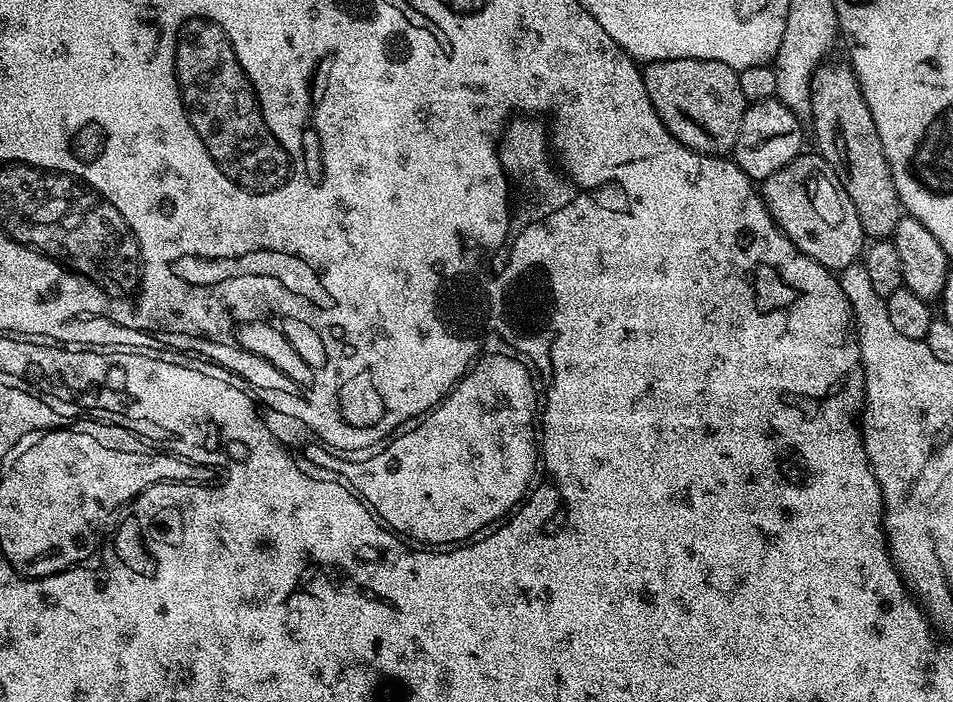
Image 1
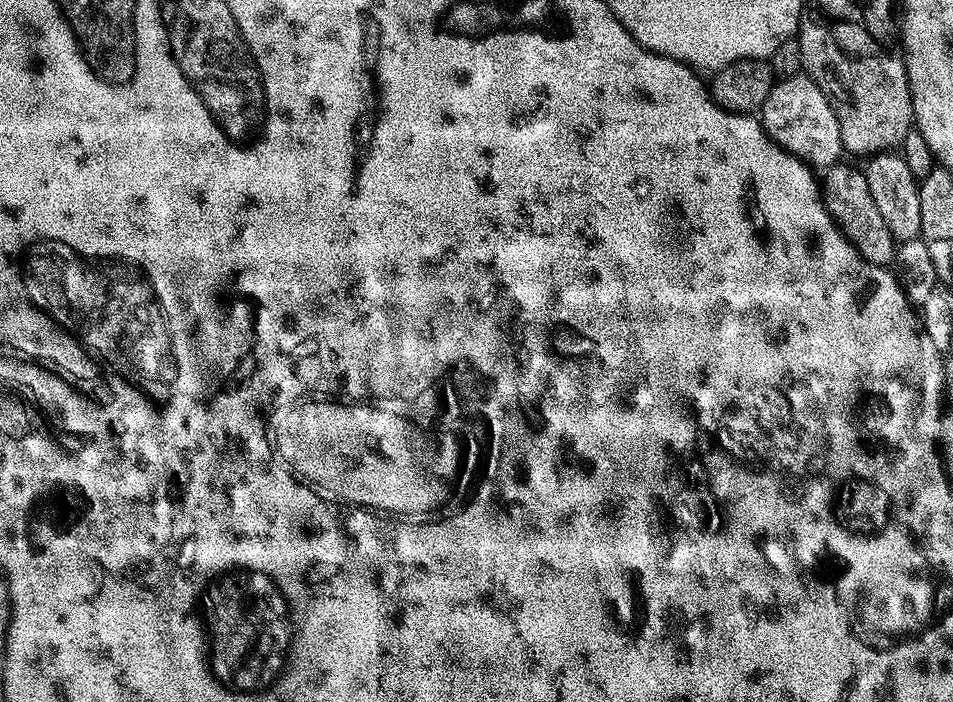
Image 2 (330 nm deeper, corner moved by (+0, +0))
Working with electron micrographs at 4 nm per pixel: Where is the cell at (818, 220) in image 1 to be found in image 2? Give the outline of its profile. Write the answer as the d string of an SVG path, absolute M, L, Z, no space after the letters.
M837 162L822 176L822 195L824 209L832 215L832 220L840 227L845 238L860 251L860 257L871 264L891 265L896 259L898 241L890 234L878 206L874 206L874 197L870 195L870 186L859 167L851 168L845 162Z

